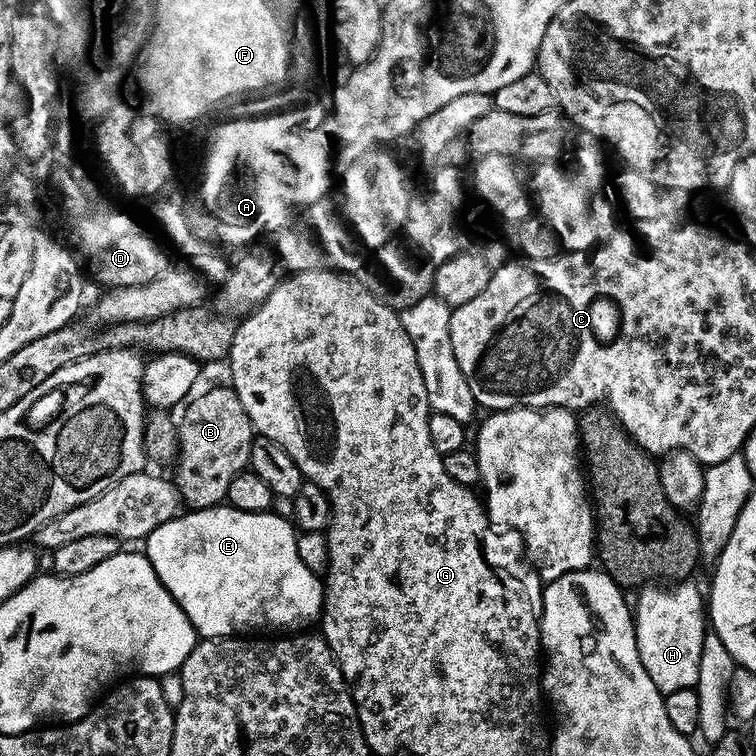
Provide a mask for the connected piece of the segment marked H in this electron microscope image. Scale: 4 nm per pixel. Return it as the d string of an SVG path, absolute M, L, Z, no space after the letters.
M689 578L671 586L644 586L639 589L636 604L634 600L634 619L636 622L636 641L638 654L646 674L650 674L650 682L659 692L670 693L683 688L695 688L700 673L702 658L702 642L706 635L706 600L702 588Z

